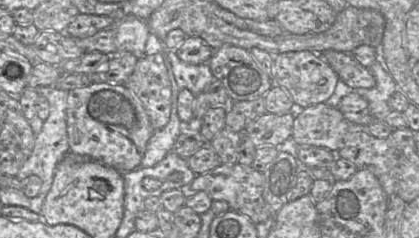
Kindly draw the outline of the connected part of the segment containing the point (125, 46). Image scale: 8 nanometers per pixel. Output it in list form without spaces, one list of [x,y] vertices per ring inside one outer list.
[[[136,17],[116,20],[111,28],[115,31],[118,52],[128,52],[138,59],[145,56],[145,46],[150,34],[147,23]]]

